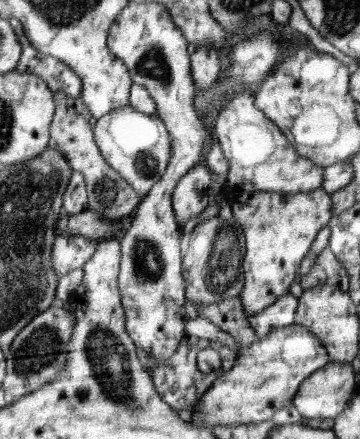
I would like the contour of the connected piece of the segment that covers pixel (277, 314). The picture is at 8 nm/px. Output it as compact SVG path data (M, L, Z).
M292 293L281 296L272 306L266 308L258 314L244 314L248 319L248 325L256 331L258 338L262 338L276 330L278 327L285 327L294 324L297 320L298 297Z

